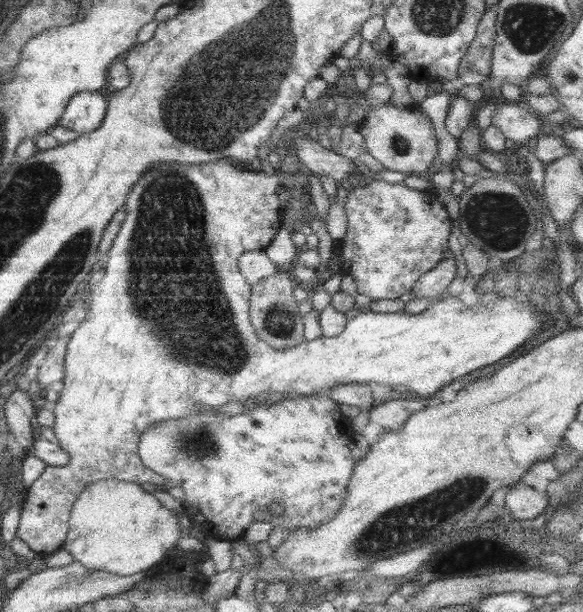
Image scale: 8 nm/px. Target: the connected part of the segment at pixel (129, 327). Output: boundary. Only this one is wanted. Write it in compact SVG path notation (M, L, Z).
M216 159L212 163L202 163L202 165L168 165L168 163L160 165L158 163L156 167L148 169L140 177L140 181L134 183L134 187L130 189L130 193L126 197L124 223L122 223L116 238L112 242L112 246L110 246L110 251L106 257L108 263L103 266L105 275L92 286L92 301L88 305L90 309L88 309L85 319L75 326L75 330L70 335L71 338L65 355L64 388L59 399L51 406L55 415L53 431L59 441L58 445L70 456L70 461L68 465L60 467L47 465L42 475L27 488L26 500L22 504L16 536L26 542L32 551L46 556L53 554L62 547L70 527L70 511L74 507L74 501L78 499L78 495L88 485L92 485L96 481L118 479L118 481L132 481L132 483L138 485L154 483L154 485L163 485L168 488L168 481L162 475L158 475L158 473L146 467L138 455L140 434L144 433L146 428L156 422L188 417L204 407L220 407L220 405L228 403L230 399L232 401L244 401L247 405L271 398L284 399L315 395L314 393L317 393L318 389L329 390L343 383L376 383L390 385L392 389L396 389L397 385L401 385L413 389L415 398L424 399L426 397L428 399L436 391L452 383L454 379L460 379L462 375L468 375L474 369L492 365L492 363L508 357L512 351L516 351L522 343L526 343L528 339L532 339L538 333L544 312L548 313L552 309L550 299L548 297L539 298L534 293L532 286L519 292L518 296L509 296L508 293L498 295L488 303L488 306L479 300L474 306L466 307L458 296L448 294L447 297L442 299L430 301L430 305L422 313L360 312L353 319L346 322L344 331L336 337L320 336L314 340L305 340L298 345L283 350L274 349L256 335L249 321L251 286L246 283L240 273L238 258L247 251L263 250L267 241L272 241L276 233L281 229L281 217L284 208L278 199L278 195L276 195L277 189L280 187L280 180L282 180L282 177L276 174L268 175L263 171L240 171L240 169L236 169L234 165L230 165L224 159Z

